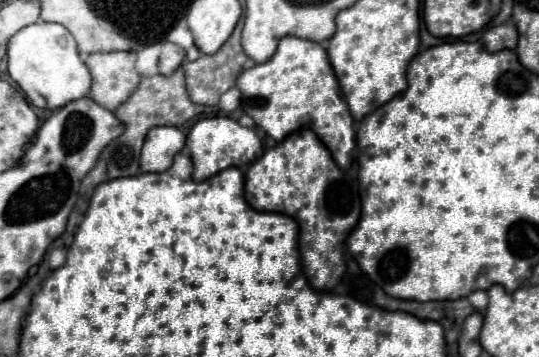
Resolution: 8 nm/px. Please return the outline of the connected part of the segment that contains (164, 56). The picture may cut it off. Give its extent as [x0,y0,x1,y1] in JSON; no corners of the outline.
[160,43,186,75]

